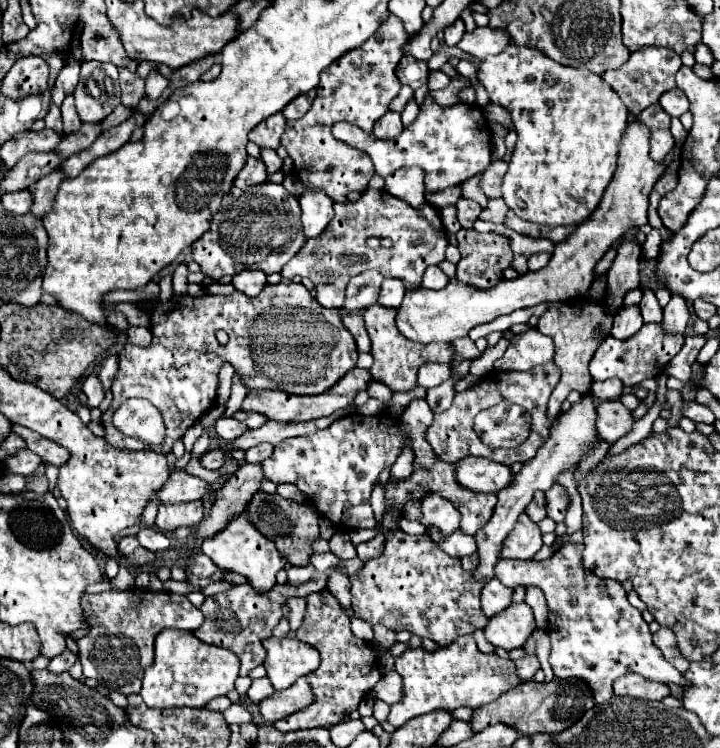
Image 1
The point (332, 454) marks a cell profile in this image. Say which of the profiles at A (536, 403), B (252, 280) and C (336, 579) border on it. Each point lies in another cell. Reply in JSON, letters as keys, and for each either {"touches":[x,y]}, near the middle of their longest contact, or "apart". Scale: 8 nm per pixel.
{"A":{"touches":[427,440]},"B":"apart","C":"apart"}

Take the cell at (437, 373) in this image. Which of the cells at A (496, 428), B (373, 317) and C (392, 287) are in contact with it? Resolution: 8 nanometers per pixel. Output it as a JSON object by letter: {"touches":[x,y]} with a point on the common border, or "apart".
{"A":"apart","B":{"touches":[429,362]},"C":"apart"}

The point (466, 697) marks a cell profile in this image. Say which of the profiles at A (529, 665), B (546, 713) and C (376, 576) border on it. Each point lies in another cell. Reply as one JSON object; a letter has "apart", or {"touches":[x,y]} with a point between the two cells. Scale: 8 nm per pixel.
{"A":{"touches":[517,672]},"B":{"touches":[499,695]},"C":{"touches":[455,640]}}

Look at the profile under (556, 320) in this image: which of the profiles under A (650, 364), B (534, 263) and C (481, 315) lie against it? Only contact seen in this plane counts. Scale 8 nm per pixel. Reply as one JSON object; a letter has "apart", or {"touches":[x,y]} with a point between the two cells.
{"A":{"touches":[592,356]},"B":"apart","C":{"touches":[567,301]}}

